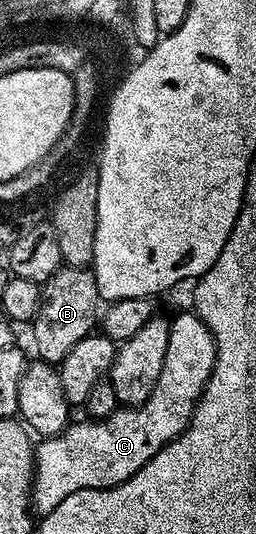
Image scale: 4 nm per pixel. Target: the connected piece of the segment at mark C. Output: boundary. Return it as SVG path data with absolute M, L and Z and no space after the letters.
M170 333L165 362L153 393L139 407L118 407L105 419L72 421L60 435L38 440L31 506L36 516L53 513L65 497L81 489L105 489L123 484L140 471L169 441L182 435L194 415L216 361L216 339Z

